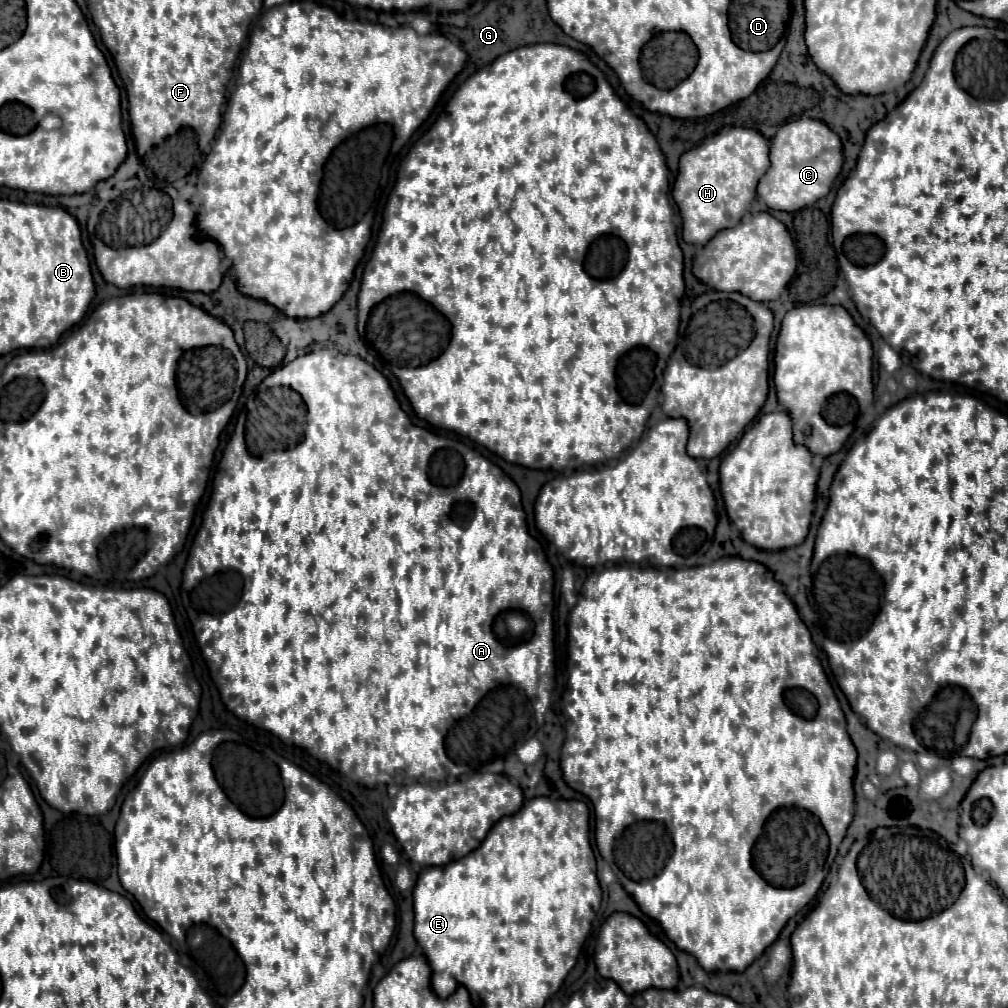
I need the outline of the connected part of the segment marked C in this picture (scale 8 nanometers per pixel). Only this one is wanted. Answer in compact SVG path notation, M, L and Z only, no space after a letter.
M795 119L779 127L771 139L771 167L761 177L757 193L777 211L797 211L825 197L843 167L843 145L835 131L819 119Z

